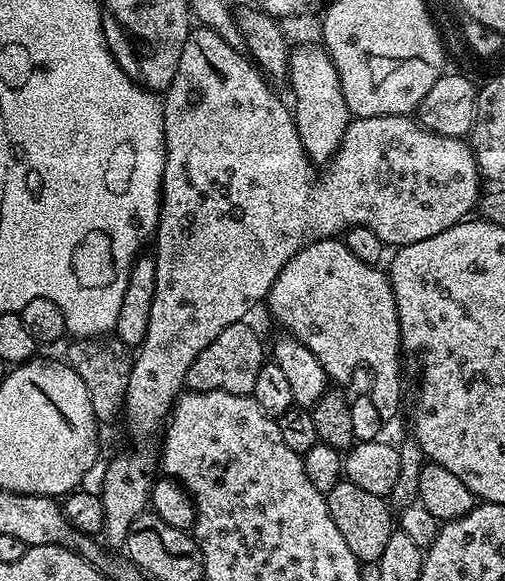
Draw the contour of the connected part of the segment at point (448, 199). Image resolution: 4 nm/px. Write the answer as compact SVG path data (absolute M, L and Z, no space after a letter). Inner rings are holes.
M196 26L189 31L186 42L182 46L182 54L178 58L178 70L170 82L170 86L163 93L164 106L164 181L160 187L160 221L156 224L154 240L156 239L156 285L154 286L154 306L150 306L150 322L146 326L146 338L138 345L130 370L130 382L126 386L124 395L123 415L128 415L128 432L132 435L132 448L125 450L121 456L110 459L104 465L104 481L99 497L104 511L103 539L109 545L123 545L126 534L134 522L149 507L152 499L152 486L154 477L158 472L158 437L163 433L168 417L171 416L173 407L178 397L185 391L188 371L194 366L194 358L226 330L226 326L239 324L244 316L256 303L263 301L274 286L278 274L308 244L315 240L330 240L339 237L350 228L365 228L374 230L378 238L386 246L399 246L410 242L422 242L422 238L434 238L434 234L442 234L442 230L450 230L450 226L459 224L461 220L471 217L474 209L479 205L482 195L482 173L476 164L476 157L472 154L471 143L459 136L443 136L423 128L419 119L411 115L406 116L379 116L378 118L352 118L349 119L340 149L330 161L328 173L319 180L316 177L317 169L308 155L304 153L302 142L298 138L298 130L294 119L294 112L288 108L271 92L269 81L265 79L259 68L252 63L248 56L238 54L233 46L221 38L214 30Z

